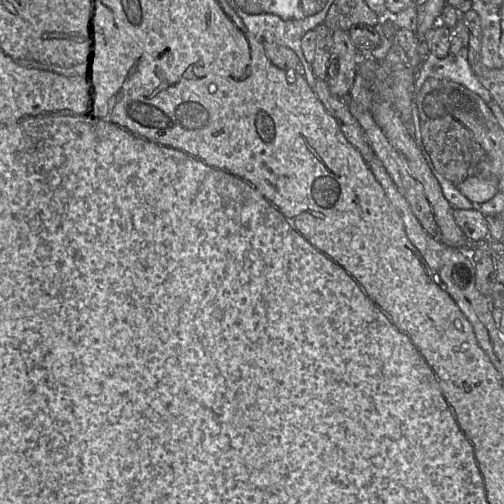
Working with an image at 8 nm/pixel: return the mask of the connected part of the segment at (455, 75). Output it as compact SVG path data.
M463 46L457 54L448 54L445 58L438 58L430 52L427 59L416 71L415 95L429 78L461 84L477 94L486 104L492 100L490 93L480 83L469 64L468 46Z

